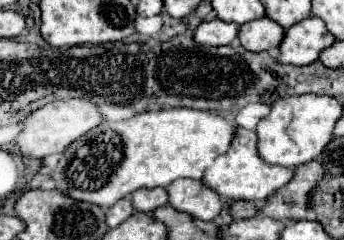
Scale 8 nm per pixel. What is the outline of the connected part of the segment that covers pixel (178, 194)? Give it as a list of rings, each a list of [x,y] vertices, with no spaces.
[[[178,178],[168,188],[168,204],[198,220],[214,220],[222,210],[222,200],[216,190],[204,186],[202,180]]]

